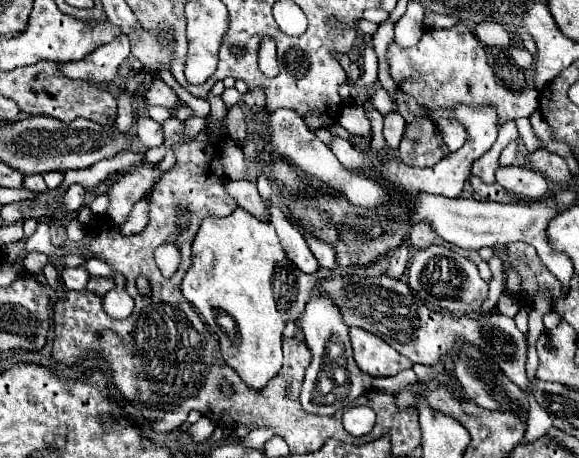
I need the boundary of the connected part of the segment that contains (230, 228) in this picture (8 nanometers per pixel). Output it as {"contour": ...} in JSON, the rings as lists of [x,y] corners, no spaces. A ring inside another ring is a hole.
{"contour":[[[235,208],[233,214],[219,218],[207,216],[193,240],[191,268],[187,270],[181,292],[203,314],[205,322],[215,330],[223,358],[233,366],[247,386],[261,390],[281,370],[281,336],[287,322],[297,322],[309,302],[313,288],[335,276],[381,276],[389,268],[389,254],[367,268],[320,268],[314,274],[301,272],[281,248],[279,236],[269,220],[259,220]],[[277,284],[277,304],[275,304]],[[225,312],[235,320],[233,338],[217,324],[217,316]]]}

